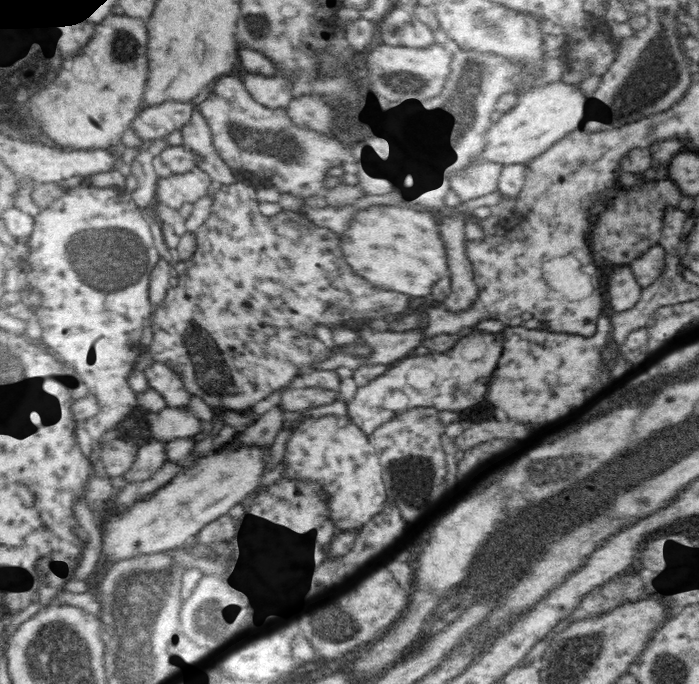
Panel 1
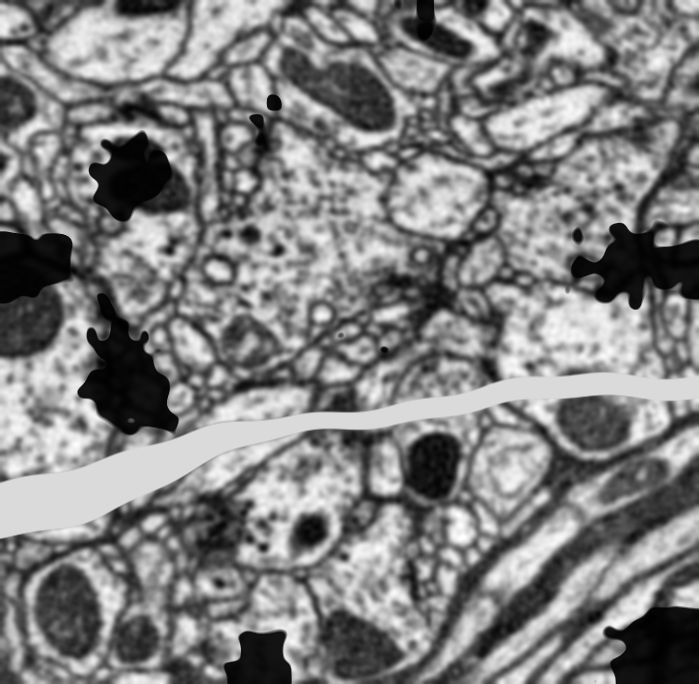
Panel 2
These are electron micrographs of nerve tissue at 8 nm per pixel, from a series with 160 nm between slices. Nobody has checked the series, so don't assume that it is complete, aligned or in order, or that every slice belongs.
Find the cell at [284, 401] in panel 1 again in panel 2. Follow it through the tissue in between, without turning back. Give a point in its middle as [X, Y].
[364, 351]

